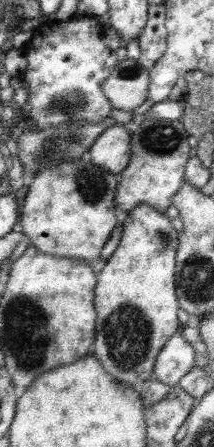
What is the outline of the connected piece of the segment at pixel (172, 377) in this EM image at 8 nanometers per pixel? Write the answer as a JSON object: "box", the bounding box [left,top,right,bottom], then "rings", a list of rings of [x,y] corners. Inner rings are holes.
{"box":[153,333,195,386],"rings":[[[175,333],[163,349],[159,351],[153,367],[153,375],[167,386],[175,386],[195,366],[195,350],[193,346],[181,335]]]}

